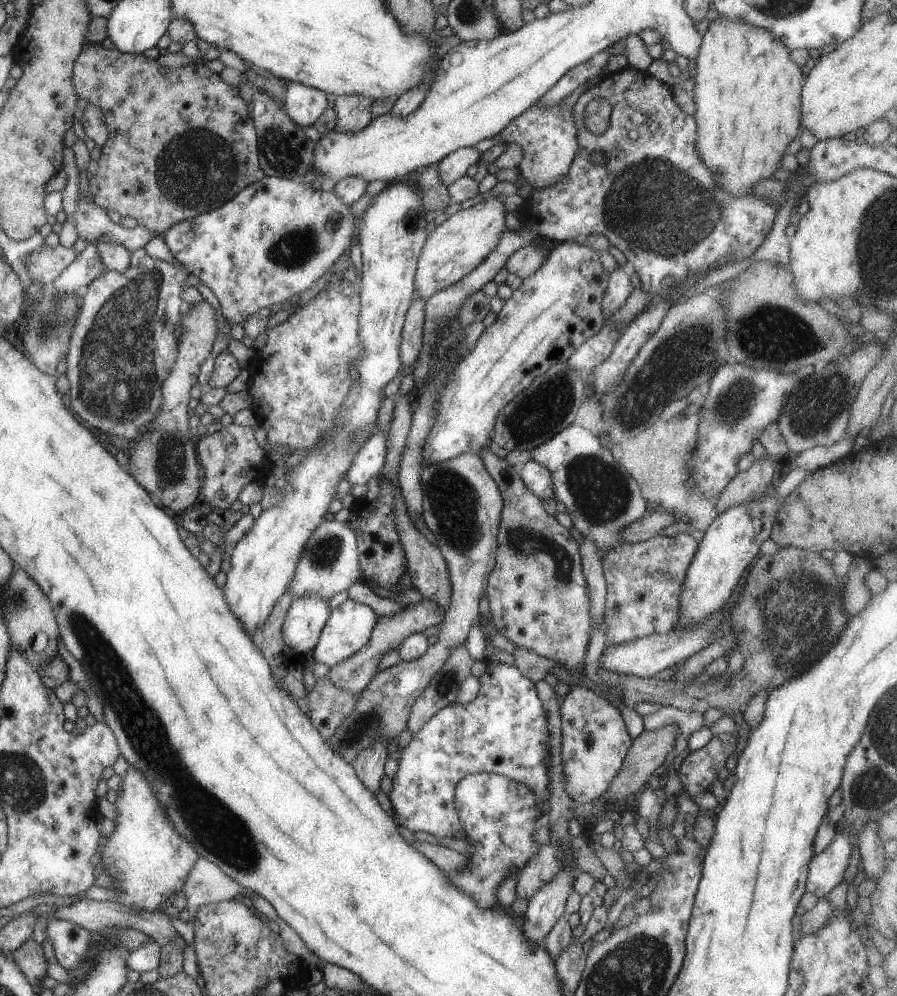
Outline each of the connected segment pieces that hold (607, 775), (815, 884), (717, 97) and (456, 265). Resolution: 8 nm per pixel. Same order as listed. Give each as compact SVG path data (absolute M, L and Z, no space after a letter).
M580 681L569 685L570 692L561 705L563 783L570 798L583 804L602 796L610 786L634 740L626 729L620 710L610 700Z
M848 832L837 833L832 842L816 854L810 862L810 874L806 882L806 890L819 899L828 897L828 894L844 880L844 872L850 862L852 842Z
M719 16L709 24L703 36L699 53L696 58L696 74L693 77L695 87L692 91L696 103L696 112L693 117L697 122L697 151L703 163L713 172L717 185L735 197L741 197L751 192L751 188L762 179L772 177L773 173L780 168L779 162L785 154L786 147L800 136L801 128L801 90L805 81L806 72L804 67L798 66L790 57L791 50L769 30L760 28L738 19L729 19Z
M498 197L488 198L475 206L462 209L448 218L441 217L438 227L428 235L417 260L415 294L430 298L472 272L494 250L506 230L504 204Z

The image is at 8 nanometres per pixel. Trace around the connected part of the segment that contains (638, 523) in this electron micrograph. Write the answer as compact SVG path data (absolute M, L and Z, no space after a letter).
M658 508L657 511L647 513L638 520L631 522L628 527L624 527L621 536L624 543L639 543L648 540L650 537L660 535L664 527L678 521L675 515Z

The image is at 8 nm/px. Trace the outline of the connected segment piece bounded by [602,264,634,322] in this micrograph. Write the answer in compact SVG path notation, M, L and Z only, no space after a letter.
M618 264L617 269L610 273L609 283L602 303L605 322L612 318L612 315L616 314L621 306L624 306L626 299L633 291L630 272L629 266L625 267Z

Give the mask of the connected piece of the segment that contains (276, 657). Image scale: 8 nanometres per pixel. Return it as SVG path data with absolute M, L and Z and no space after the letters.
M286 591L274 605L263 627L259 628L251 637L253 643L258 647L258 650L269 664L274 682L277 682L282 690L289 693L296 702L302 703L307 696L306 686L304 685L304 656L298 655L294 649L286 648L285 640L282 636L283 624L293 600L294 596Z

